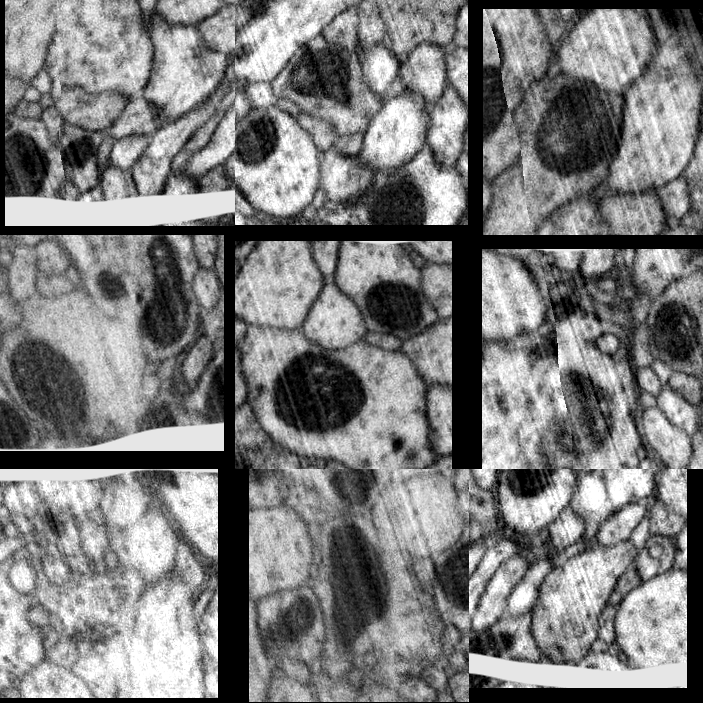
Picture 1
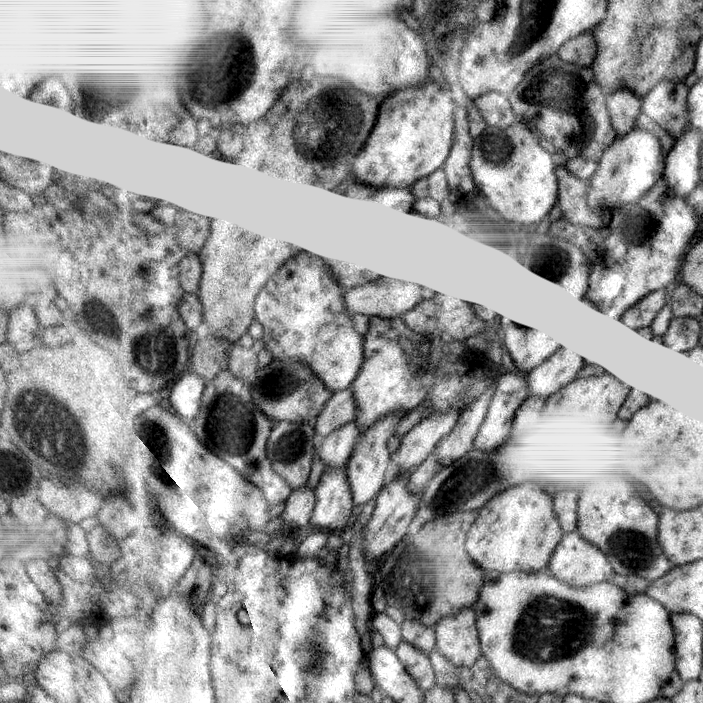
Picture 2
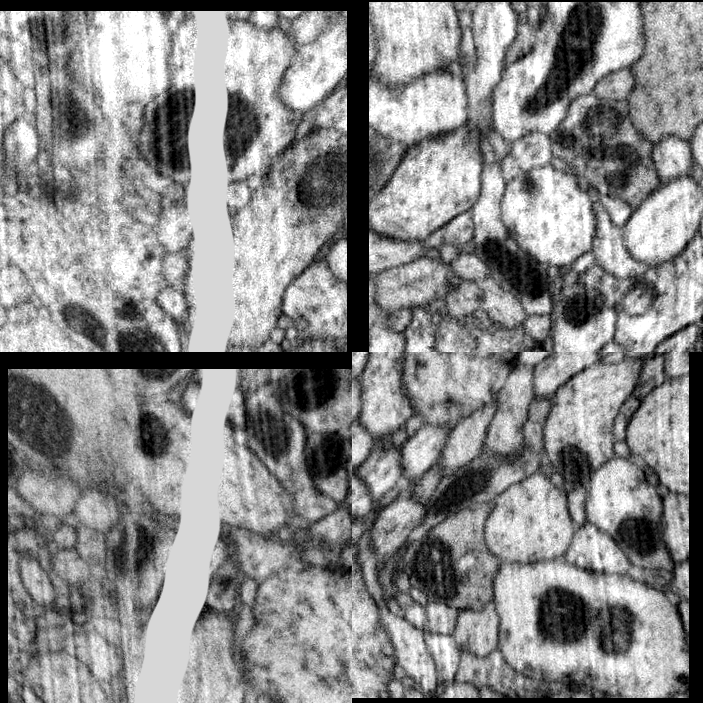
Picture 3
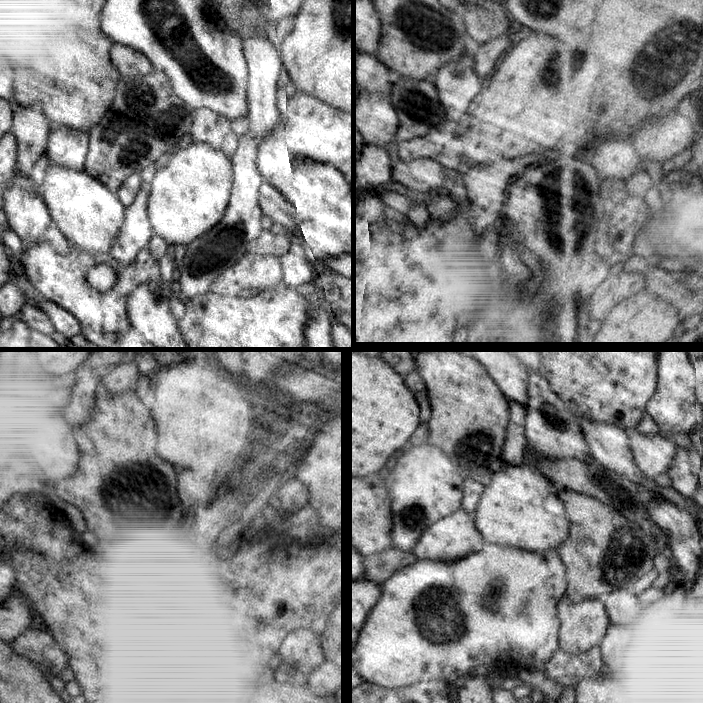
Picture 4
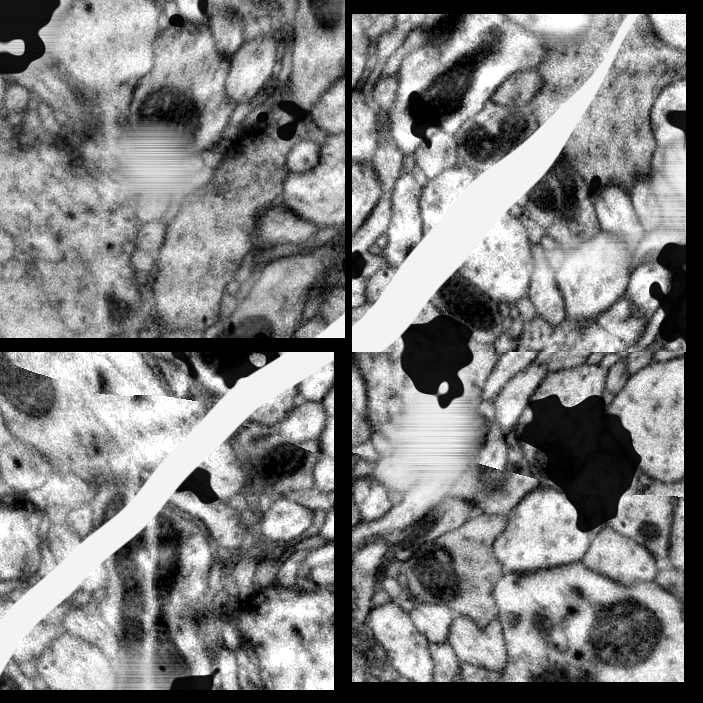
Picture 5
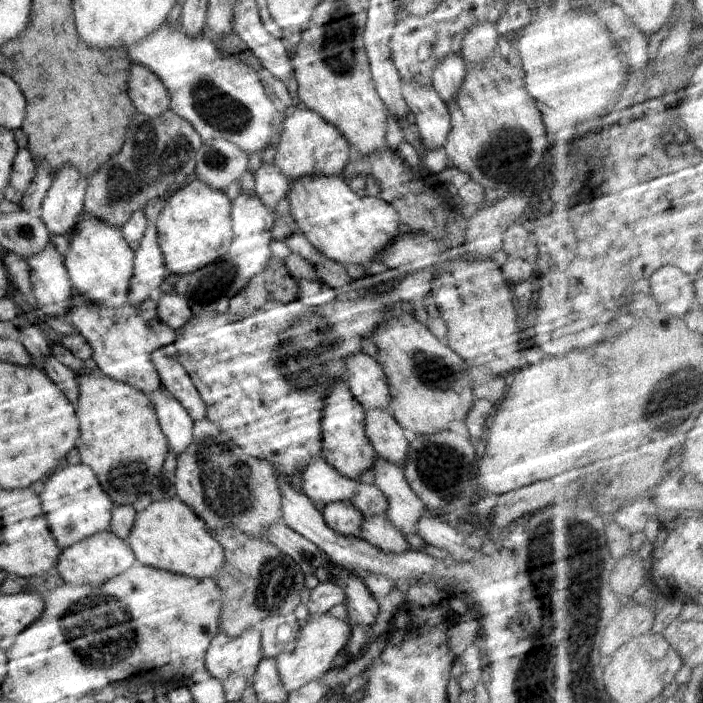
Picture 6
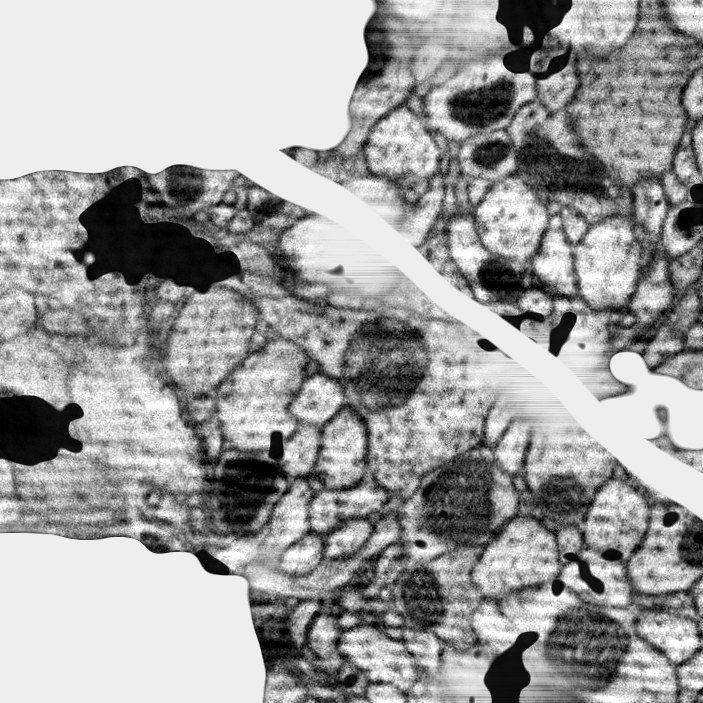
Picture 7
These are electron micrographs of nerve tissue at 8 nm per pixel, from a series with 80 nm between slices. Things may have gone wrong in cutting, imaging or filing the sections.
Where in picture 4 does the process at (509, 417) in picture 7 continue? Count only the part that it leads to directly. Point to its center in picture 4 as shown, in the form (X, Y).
(147, 307)

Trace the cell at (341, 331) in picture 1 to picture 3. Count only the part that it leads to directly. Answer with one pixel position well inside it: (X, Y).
(593, 550)

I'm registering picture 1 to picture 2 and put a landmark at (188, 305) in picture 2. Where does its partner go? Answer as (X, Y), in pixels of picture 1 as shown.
(197, 280)

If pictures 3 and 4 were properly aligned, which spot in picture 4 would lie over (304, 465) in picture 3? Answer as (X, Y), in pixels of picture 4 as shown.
(429, 104)

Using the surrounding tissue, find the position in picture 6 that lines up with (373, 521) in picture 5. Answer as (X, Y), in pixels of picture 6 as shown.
(338, 528)

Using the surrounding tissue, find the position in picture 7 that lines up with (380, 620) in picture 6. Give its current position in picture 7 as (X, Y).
(315, 629)

